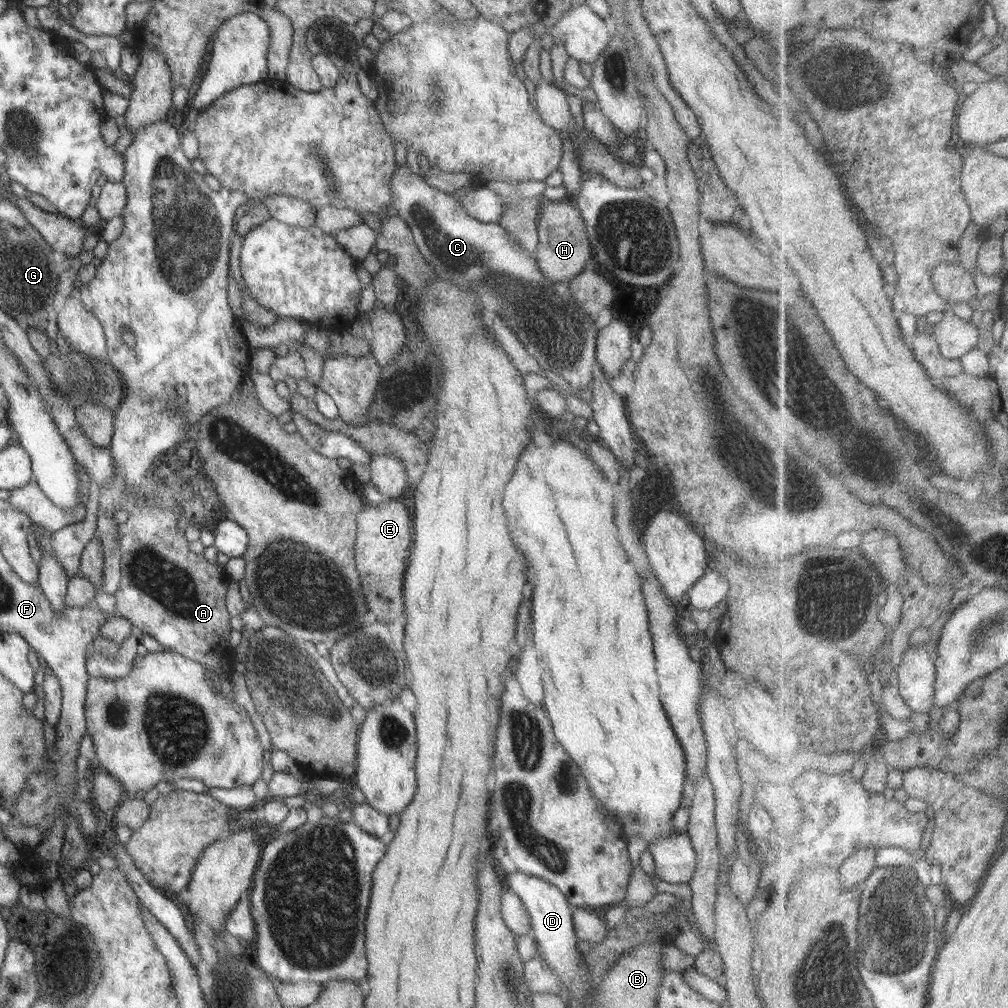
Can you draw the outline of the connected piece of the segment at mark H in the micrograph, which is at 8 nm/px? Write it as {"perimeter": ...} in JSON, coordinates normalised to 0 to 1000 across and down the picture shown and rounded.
{"perimeter":[[[563,198],[538,199],[536,206],[533,229],[535,232],[534,246],[530,252],[537,269],[548,280],[563,280],[575,272],[585,256],[589,256],[576,210],[569,206]]]}

